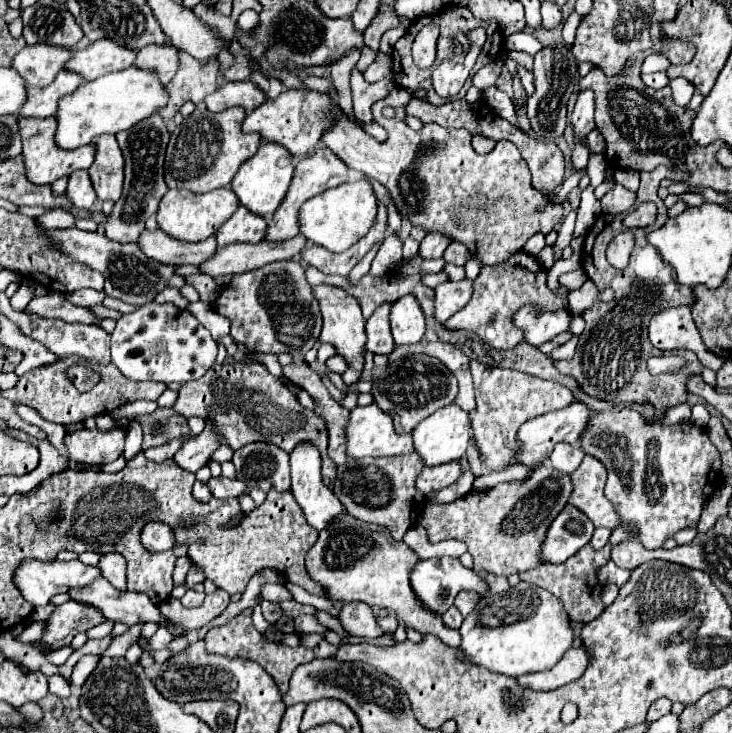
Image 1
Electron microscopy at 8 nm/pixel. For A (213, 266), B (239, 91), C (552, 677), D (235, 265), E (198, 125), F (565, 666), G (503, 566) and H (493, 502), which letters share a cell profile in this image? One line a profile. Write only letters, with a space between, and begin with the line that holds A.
A D
B
C F
E
G H

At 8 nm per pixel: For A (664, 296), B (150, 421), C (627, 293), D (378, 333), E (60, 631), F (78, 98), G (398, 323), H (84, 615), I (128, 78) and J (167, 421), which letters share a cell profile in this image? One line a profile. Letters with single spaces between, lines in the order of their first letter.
A C
B J
D
E H
F I
G

